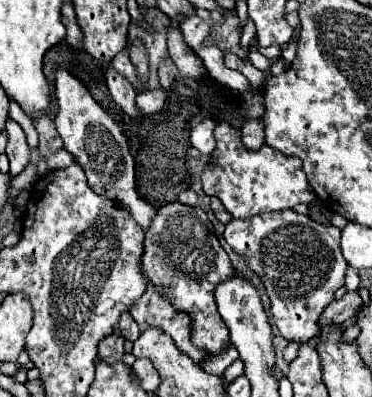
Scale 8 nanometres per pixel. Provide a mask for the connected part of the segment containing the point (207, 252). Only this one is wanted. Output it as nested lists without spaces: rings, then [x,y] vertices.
[[[172,202],[160,208],[146,232],[142,268],[156,286],[166,290],[166,296],[172,306],[176,306],[176,310],[190,314],[192,342],[196,346],[200,346],[208,356],[214,356],[230,346],[228,328],[218,314],[212,290],[216,284],[220,284],[220,280],[230,278],[234,268],[228,254],[220,246],[212,222],[204,210],[184,206],[180,202]]]

